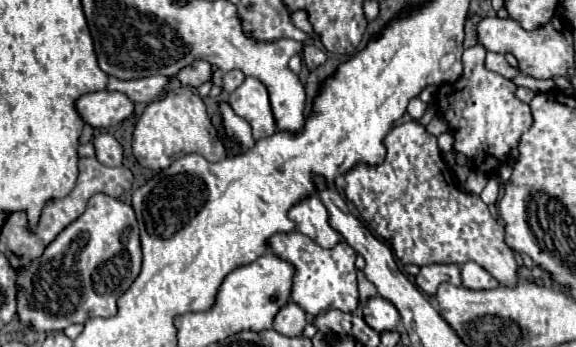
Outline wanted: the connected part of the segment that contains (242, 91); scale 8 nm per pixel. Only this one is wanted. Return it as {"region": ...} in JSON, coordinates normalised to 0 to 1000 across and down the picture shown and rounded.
{"region":[[[429,222],[398,274],[398,303],[415,337],[422,337],[436,360],[443,401],[470,395],[481,378],[470,303],[467,303],[467,268],[460,245],[443,222]]]}

